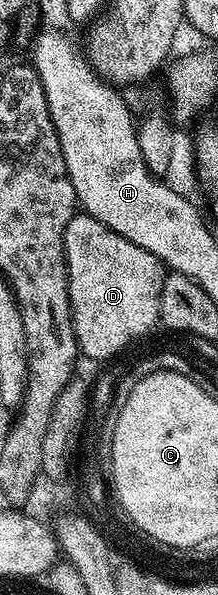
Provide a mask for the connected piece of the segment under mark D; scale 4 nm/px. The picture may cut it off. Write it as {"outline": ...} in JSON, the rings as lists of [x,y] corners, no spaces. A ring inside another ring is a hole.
{"outline":[[[77,213],[65,227],[65,266],[68,270],[69,305],[72,315],[74,337],[84,358],[114,358],[116,351],[121,351],[132,339],[145,335],[159,323],[159,299],[163,281],[167,274],[164,263],[139,249],[127,237],[119,237],[107,225],[95,217]]]}

